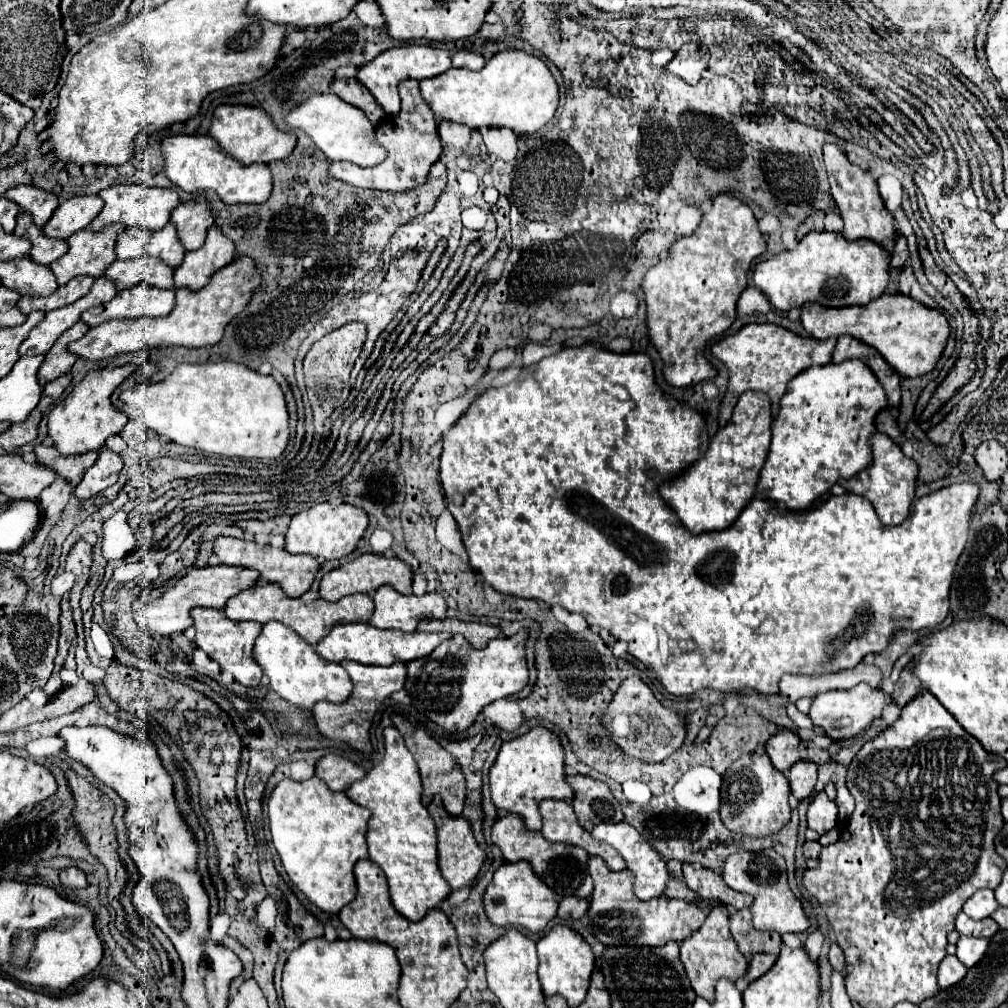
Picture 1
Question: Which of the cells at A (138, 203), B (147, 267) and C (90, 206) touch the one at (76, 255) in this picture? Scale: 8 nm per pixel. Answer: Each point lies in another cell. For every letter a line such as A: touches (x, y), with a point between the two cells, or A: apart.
A: touches (104, 228)
B: touches (106, 268)
C: touches (76, 232)

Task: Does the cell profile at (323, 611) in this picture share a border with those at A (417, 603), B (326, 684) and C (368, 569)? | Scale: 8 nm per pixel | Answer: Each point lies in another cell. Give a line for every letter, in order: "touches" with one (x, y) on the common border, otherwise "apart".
A: touches (373, 607)
B: touches (290, 628)
C: touches (345, 596)

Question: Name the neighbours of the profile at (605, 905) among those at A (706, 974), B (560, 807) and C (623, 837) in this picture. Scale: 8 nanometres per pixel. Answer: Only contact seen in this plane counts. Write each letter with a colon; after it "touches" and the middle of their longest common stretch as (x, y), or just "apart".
A: touches (697, 928)
B: touches (605, 864)
C: touches (633, 890)

